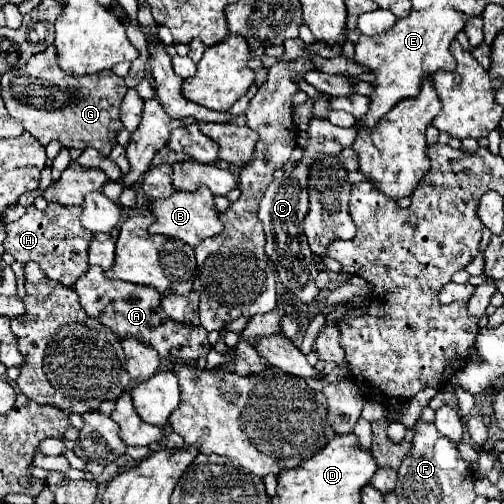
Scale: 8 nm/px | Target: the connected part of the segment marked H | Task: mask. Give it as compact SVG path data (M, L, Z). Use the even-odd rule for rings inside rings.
M48 203L45 210L38 210L34 205L27 206L24 217L6 225L6 253L24 265L29 261L36 262L52 279L58 279L64 285L74 285L74 281L80 279L90 267L88 245L94 237L82 227L79 219L82 209L76 208L81 207Z

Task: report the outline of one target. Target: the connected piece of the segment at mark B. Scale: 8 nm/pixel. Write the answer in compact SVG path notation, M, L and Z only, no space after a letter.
M198 189L196 193L186 193L186 191L176 191L166 199L160 201L152 201L148 203L152 213L156 215L156 223L150 227L152 233L160 233L166 237L174 237L184 241L190 247L200 245L202 239L206 237L214 237L216 233L220 233L220 229L224 229L220 217L218 217L218 209L214 205L214 195L208 189Z

